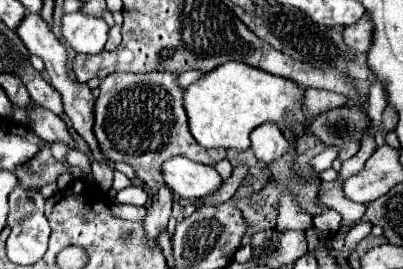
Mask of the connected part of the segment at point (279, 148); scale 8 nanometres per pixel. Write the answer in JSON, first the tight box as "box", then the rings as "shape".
{"box":[251,125,289,165],"shape":[[[261,125],[251,133],[251,147],[257,161],[267,165],[287,153],[289,143],[285,141],[277,125]]]}

